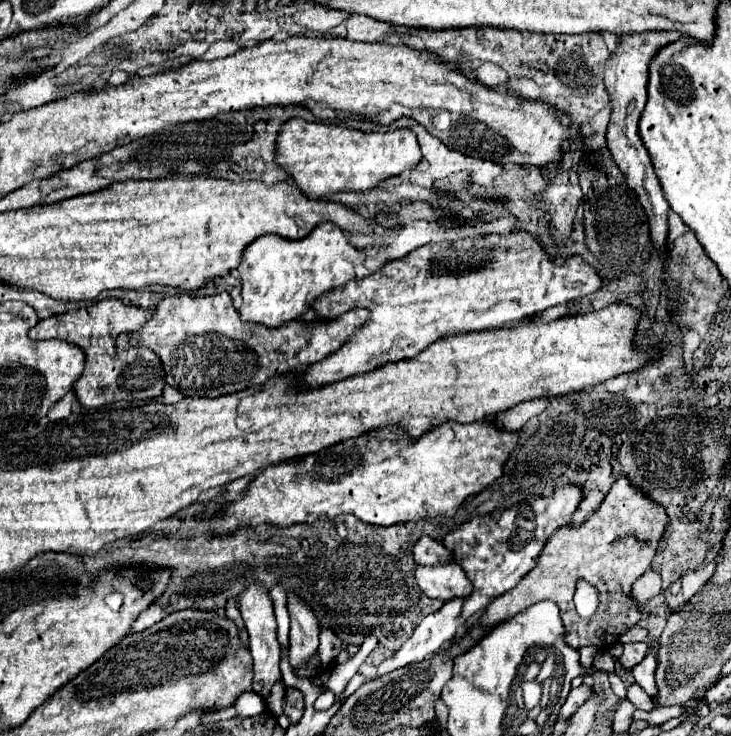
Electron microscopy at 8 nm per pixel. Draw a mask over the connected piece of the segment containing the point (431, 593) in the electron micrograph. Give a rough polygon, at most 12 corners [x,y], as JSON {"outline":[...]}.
{"outline":[[458,563],[416,567],[426,597],[468,597],[472,583]]}

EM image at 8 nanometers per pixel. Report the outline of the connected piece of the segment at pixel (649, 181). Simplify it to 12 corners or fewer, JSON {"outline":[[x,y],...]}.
{"outline":[[678,31],[620,35],[604,71],[608,149],[668,247],[668,201],[638,135],[652,55]]}

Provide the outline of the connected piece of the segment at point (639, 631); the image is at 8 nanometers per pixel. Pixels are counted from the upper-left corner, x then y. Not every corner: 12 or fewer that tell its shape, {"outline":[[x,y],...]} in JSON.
{"outline":[[636,625],[620,635],[620,643],[646,641],[646,629]]}

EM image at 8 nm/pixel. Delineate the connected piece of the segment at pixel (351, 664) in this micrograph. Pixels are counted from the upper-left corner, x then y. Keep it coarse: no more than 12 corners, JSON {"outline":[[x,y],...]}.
{"outline":[[368,637],[350,661],[336,665],[326,683],[334,695],[344,691],[350,677],[376,647]]}

